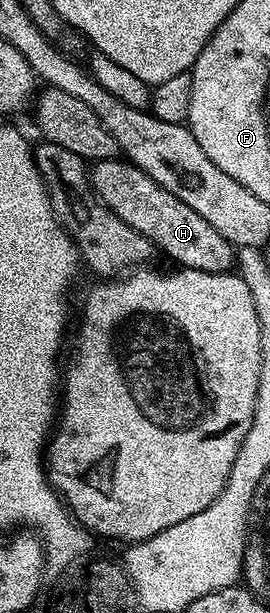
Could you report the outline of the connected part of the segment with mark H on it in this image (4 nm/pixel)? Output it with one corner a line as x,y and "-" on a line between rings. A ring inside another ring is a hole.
110,159
107,161
98,161
92,166
91,180
93,190
97,192
97,197
105,204
108,209
127,227
139,231
158,250
161,249
182,269
194,269
195,271
207,271
208,273
227,273
235,265
235,246
203,215
191,211
183,199
171,195
151,175
144,173
142,169
137,169
130,161
124,159

